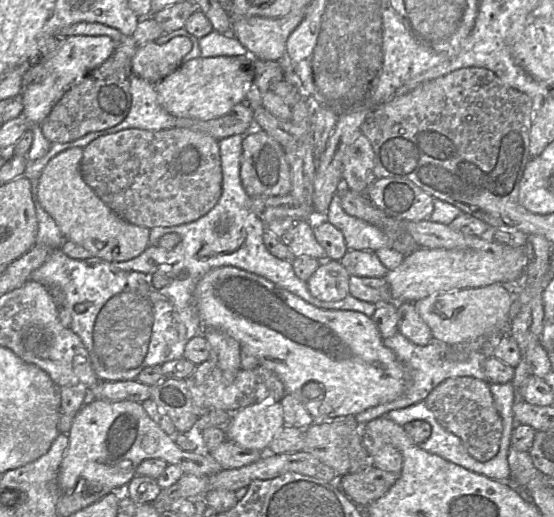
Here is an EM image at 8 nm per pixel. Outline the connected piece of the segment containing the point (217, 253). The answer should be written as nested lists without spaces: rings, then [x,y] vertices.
[[[236,134],[219,140],[219,150],[220,150],[221,168],[222,168],[222,177],[223,177],[221,196],[217,201],[217,203],[215,204],[215,206],[207,214],[205,214],[204,216],[200,217],[195,221],[184,223],[180,226],[176,226],[174,227],[174,229],[172,229],[172,231],[168,232],[168,233],[177,233],[181,237],[180,243],[178,243],[173,249],[165,249],[158,245],[152,245],[152,246],[149,245],[147,249],[140,256],[132,260],[123,261],[123,262],[108,262],[97,257],[92,257],[85,260],[73,259],[68,257],[66,254],[64,254],[59,248],[53,250],[50,256],[48,257],[48,259],[46,260],[46,262],[38,269],[36,269],[34,272],[32,272],[32,274],[30,275],[29,280],[39,282],[45,285],[46,287],[48,287],[50,290],[51,288],[57,288],[64,294],[65,297],[64,307],[68,308],[71,311],[71,315],[72,315],[72,322],[71,322],[70,329],[76,335],[78,335],[83,345],[85,346],[86,350],[88,351],[93,369],[99,380],[112,381],[112,382],[136,380],[140,372],[146,367],[156,366],[156,365],[161,366],[166,362],[183,358],[186,344],[194,336],[197,336],[198,334],[201,333],[201,323],[195,306],[194,295],[193,295],[195,286],[198,283],[198,281],[207,272],[209,272],[214,268],[218,268],[222,266],[234,266],[246,270],[248,272],[257,274],[259,276],[262,276],[267,280],[276,284],[278,287],[293,293],[294,295],[302,298],[307,303],[320,309],[357,311],[363,313],[368,317],[371,317],[374,314],[378,305],[374,303],[358,300],[350,294],[348,294],[344,299],[339,301],[325,302],[325,301],[318,300],[317,298],[313,297],[310,294],[308,290],[307,282],[302,281],[296,276],[293,270],[292,261],[279,259],[273,256],[267,250],[263,242],[263,234],[267,230],[266,224],[253,211],[250,202],[250,197],[247,195],[240,178],[240,165],[241,165],[243,139],[244,139],[244,135]]]

